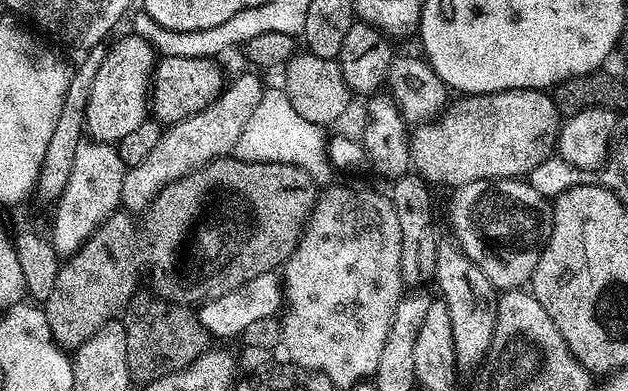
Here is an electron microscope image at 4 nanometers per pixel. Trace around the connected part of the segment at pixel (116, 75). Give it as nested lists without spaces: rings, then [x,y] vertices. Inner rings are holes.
[[[136,36],[120,38],[108,46],[108,54],[102,60],[102,68],[98,68],[98,76],[94,76],[94,84],[90,88],[90,102],[86,104],[84,125],[91,141],[103,144],[118,144],[134,128],[138,128],[146,120],[150,110],[150,79],[154,57],[147,42]]]

